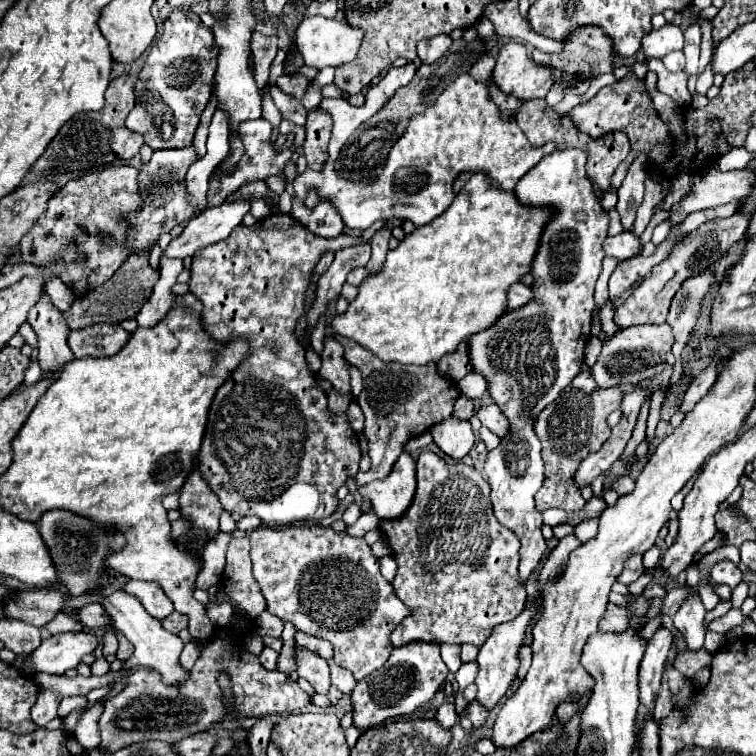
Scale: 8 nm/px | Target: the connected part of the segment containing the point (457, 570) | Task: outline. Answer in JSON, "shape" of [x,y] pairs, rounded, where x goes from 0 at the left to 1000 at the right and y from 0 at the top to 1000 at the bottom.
{"shape":[[[560,597],[552,607],[552,652],[546,668],[525,689],[504,692],[504,702],[512,710],[528,755],[520,766],[520,779],[533,798],[546,806],[546,813],[536,816],[533,824],[520,835],[517,851],[522,856],[544,848],[573,848],[573,851],[623,851],[636,856],[649,840],[652,829],[676,821],[684,808],[692,808],[697,782],[687,779],[689,769],[684,761],[687,724],[689,716],[679,702],[668,700],[649,676],[647,639],[628,618],[615,612],[599,612],[599,618],[570,597]]]}

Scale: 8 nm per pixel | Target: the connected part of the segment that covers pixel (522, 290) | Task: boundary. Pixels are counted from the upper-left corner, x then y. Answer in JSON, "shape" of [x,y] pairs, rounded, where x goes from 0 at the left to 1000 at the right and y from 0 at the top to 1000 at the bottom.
{"shape":[[[684,374],[684,377],[673,380],[671,396],[673,396],[673,409],[692,406],[700,396],[705,396],[705,382],[697,380],[697,377],[692,377],[692,374]]]}

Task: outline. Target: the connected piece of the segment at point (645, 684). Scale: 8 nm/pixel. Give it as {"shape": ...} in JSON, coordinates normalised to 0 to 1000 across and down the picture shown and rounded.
{"shape":[[[874,829],[856,851],[856,861],[845,885],[845,938],[843,938],[843,962],[840,962],[843,978],[848,967],[848,951],[853,951],[853,946],[864,946],[864,935],[872,919],[872,909],[880,888],[880,872],[888,858],[888,851],[890,851],[890,840],[880,829]]]}

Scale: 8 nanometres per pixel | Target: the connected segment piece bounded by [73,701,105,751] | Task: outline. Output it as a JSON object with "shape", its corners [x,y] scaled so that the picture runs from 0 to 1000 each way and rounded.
{"shape":[[[128,927],[126,933],[120,933],[115,938],[115,943],[107,948],[102,964],[97,967],[97,972],[102,975],[104,983],[115,983],[115,993],[128,991],[134,985],[134,972],[131,972],[131,948],[136,943],[139,930]]]}

